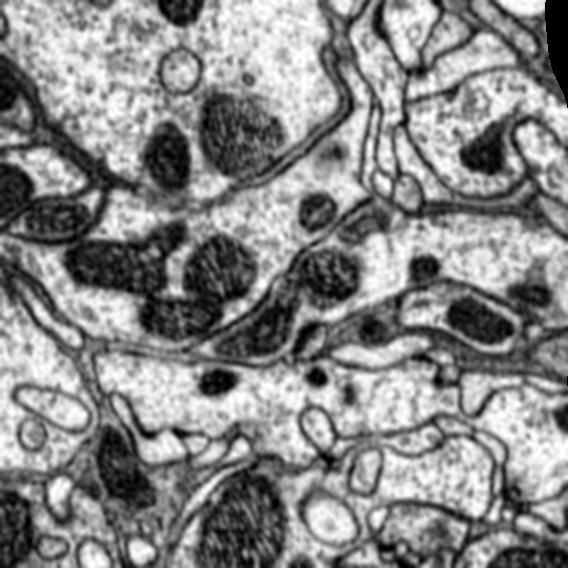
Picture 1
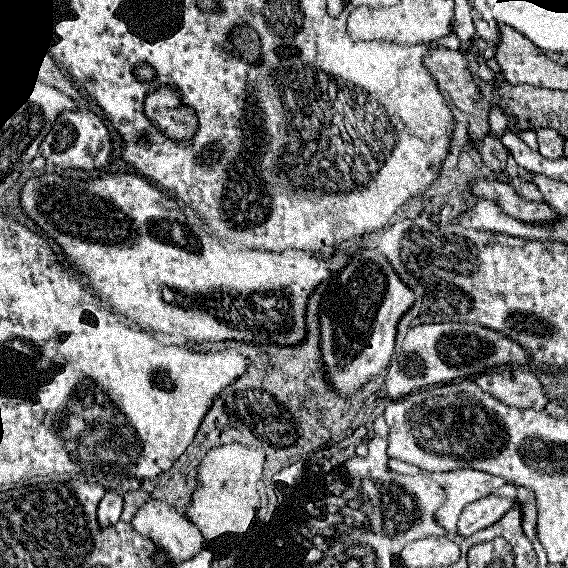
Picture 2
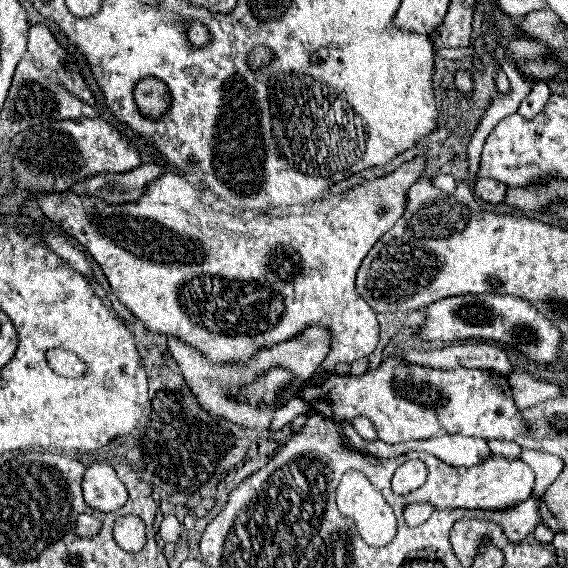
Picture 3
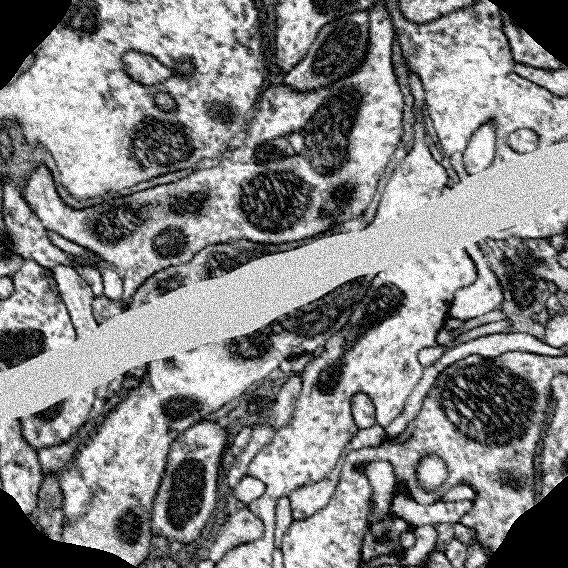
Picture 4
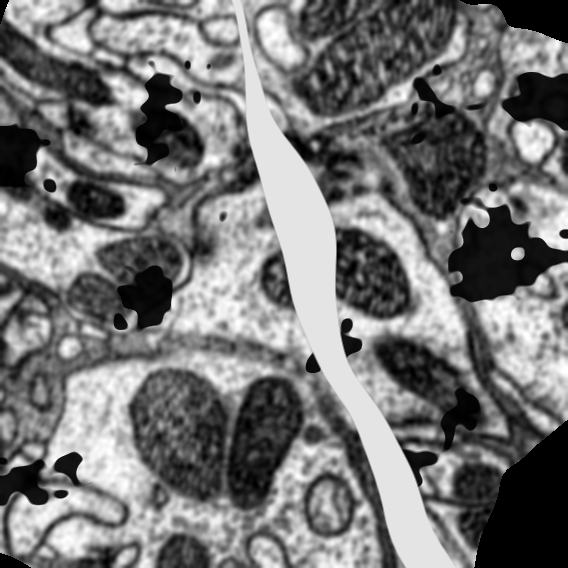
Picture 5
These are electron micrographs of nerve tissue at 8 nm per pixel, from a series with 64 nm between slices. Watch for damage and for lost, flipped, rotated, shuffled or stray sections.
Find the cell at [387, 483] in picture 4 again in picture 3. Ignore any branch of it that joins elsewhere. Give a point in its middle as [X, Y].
[412, 474]

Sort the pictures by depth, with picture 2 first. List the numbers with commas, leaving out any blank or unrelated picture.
2, 5, 3, 1, 4

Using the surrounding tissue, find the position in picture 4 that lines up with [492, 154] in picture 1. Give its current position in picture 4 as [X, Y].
[23, 356]

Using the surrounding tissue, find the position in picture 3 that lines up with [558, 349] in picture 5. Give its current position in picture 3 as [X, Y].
[17, 297]

